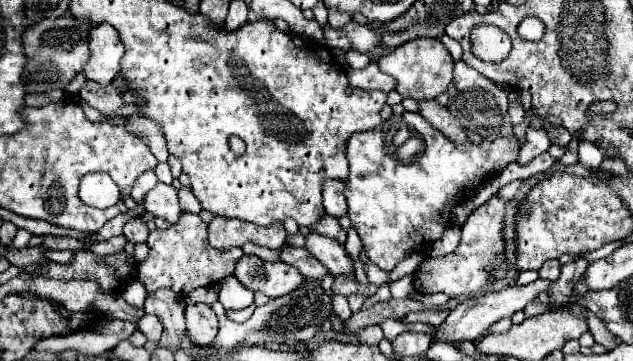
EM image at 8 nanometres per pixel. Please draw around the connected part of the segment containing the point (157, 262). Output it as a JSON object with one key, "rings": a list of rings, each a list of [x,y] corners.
{"rings":[[[181,214],[179,222],[167,230],[151,230],[149,240],[149,256],[137,264],[137,280],[147,288],[147,292],[155,292],[159,288],[169,288],[181,296],[189,294],[199,286],[211,286],[225,276],[233,274],[233,266],[237,258],[241,258],[241,248],[231,250],[213,250],[207,242],[207,224],[197,214]]]}

